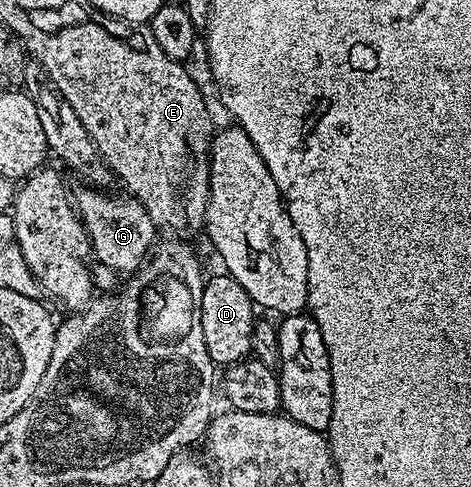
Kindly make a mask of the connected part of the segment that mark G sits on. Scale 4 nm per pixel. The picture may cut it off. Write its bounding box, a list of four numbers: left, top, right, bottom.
[72,185,156,277]

